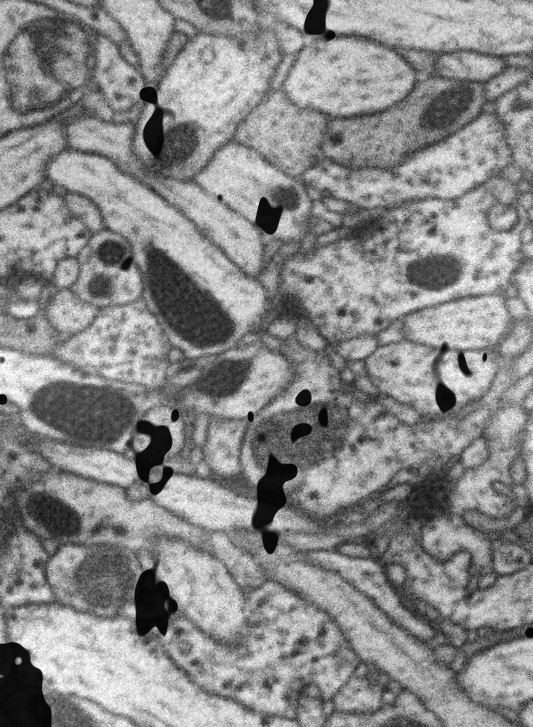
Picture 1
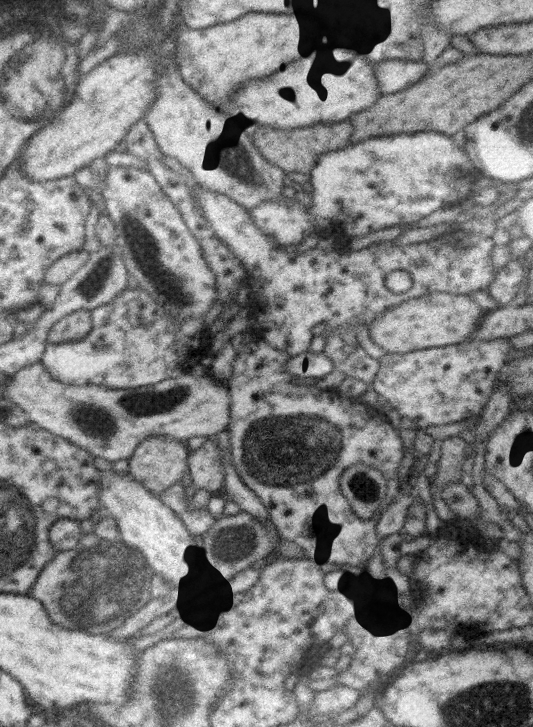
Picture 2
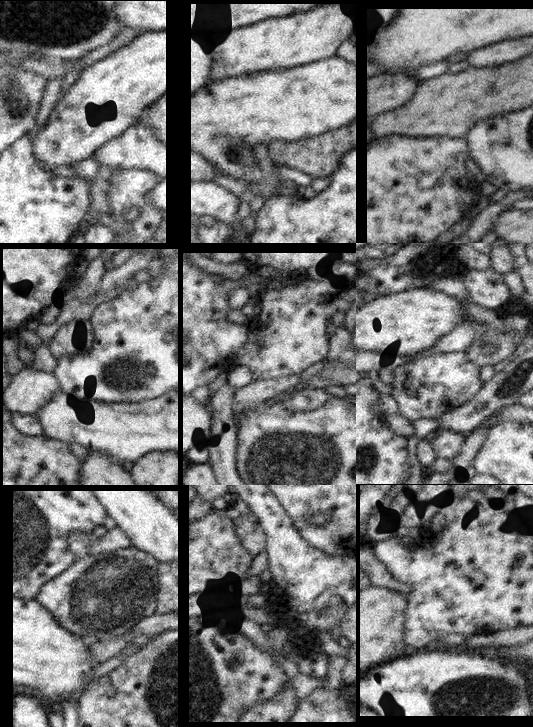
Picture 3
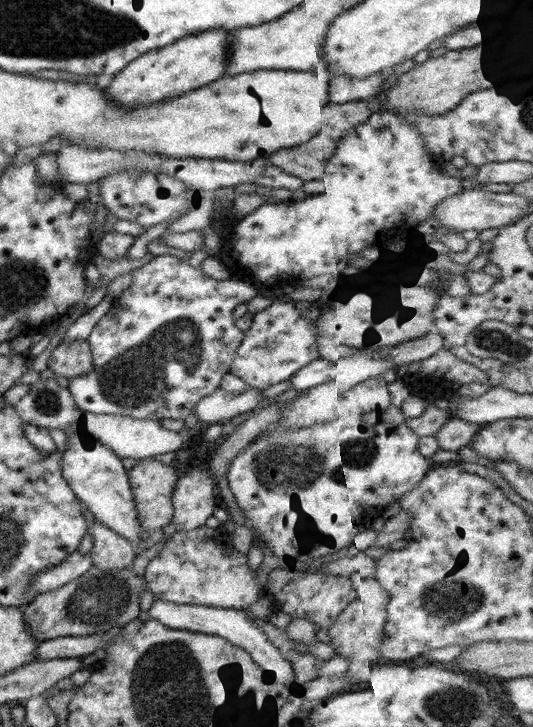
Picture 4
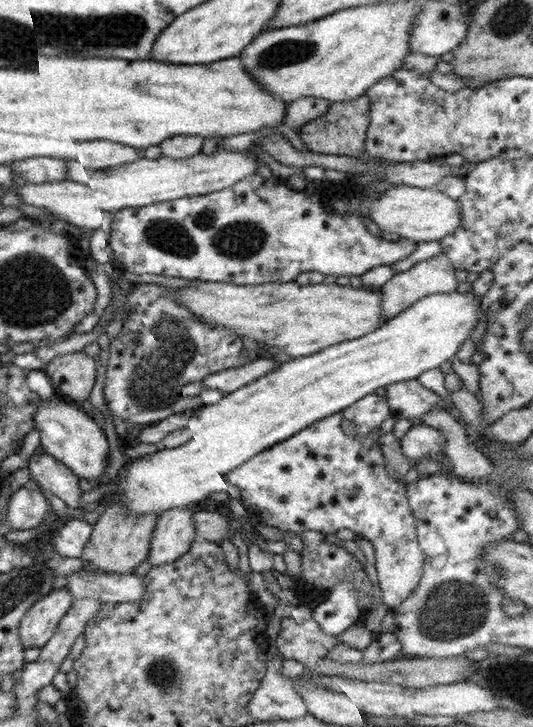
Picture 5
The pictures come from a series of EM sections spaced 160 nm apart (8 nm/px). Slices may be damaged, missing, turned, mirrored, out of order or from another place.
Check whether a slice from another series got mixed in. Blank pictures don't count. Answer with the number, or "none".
none

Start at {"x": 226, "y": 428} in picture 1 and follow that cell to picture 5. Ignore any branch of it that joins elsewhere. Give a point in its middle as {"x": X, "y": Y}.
{"x": 175, "y": 532}

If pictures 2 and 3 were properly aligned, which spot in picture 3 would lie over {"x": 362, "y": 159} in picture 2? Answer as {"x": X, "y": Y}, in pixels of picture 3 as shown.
{"x": 373, "y": 167}

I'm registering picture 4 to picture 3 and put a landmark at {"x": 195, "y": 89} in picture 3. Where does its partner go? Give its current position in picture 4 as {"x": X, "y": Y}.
{"x": 183, "y": 95}

